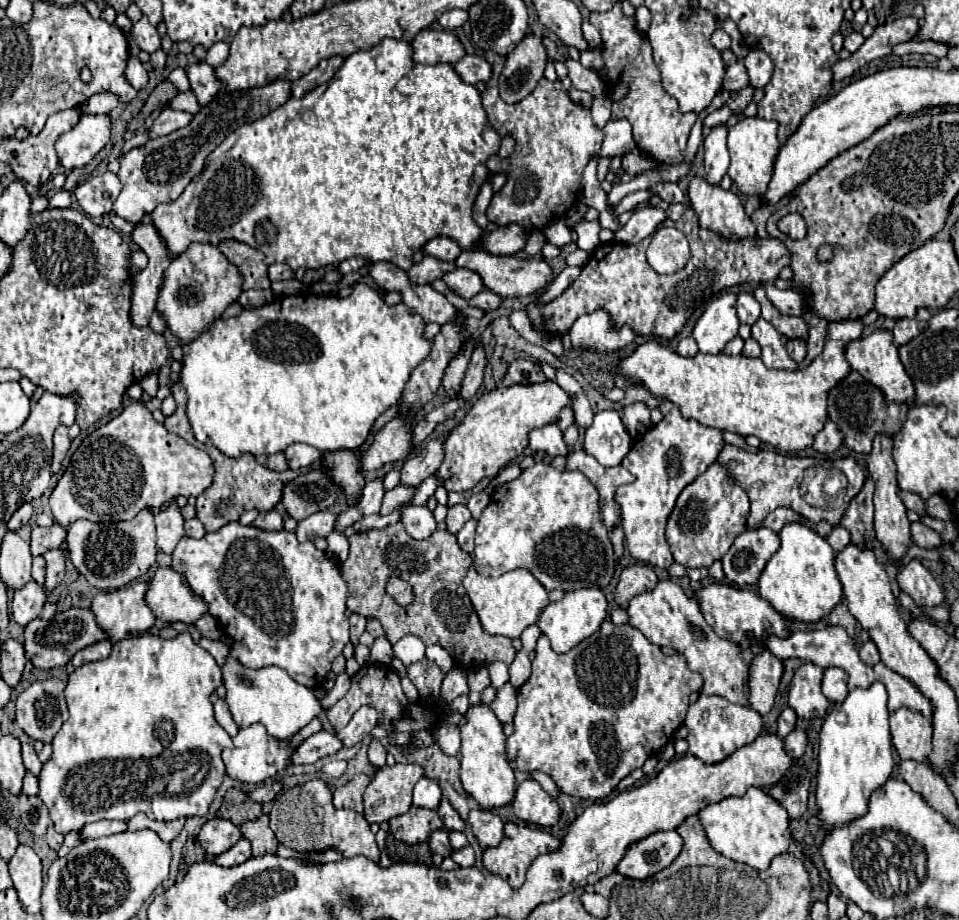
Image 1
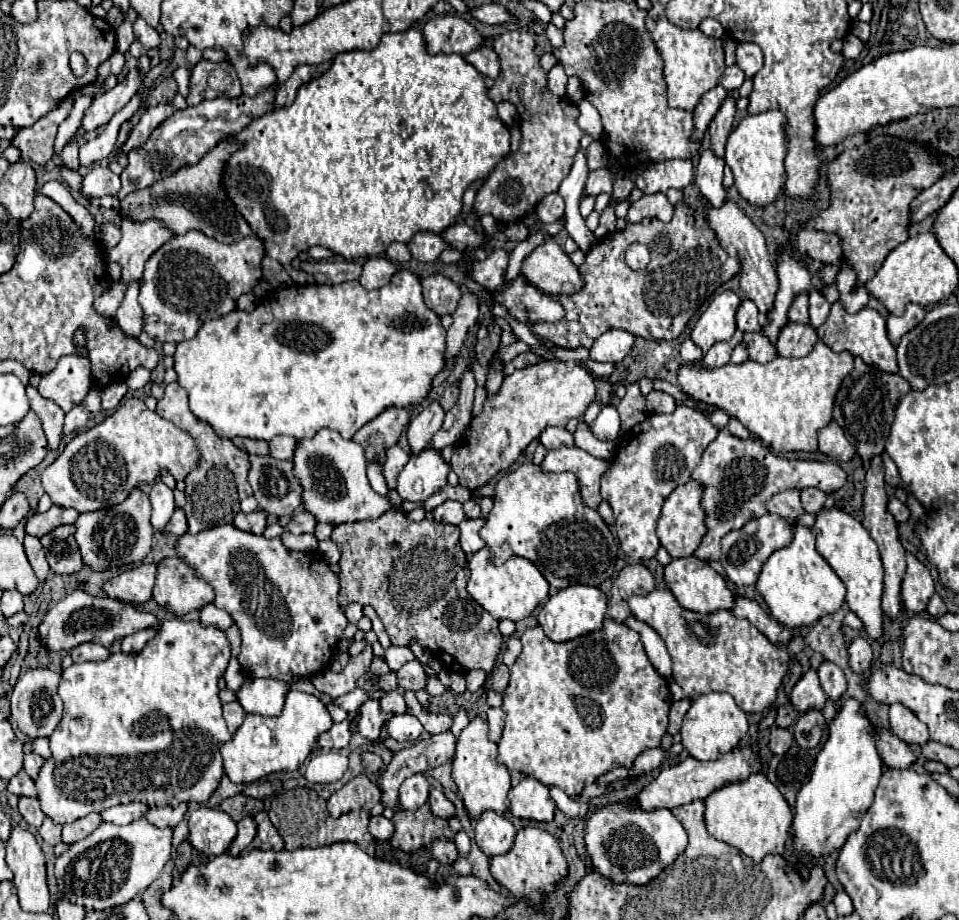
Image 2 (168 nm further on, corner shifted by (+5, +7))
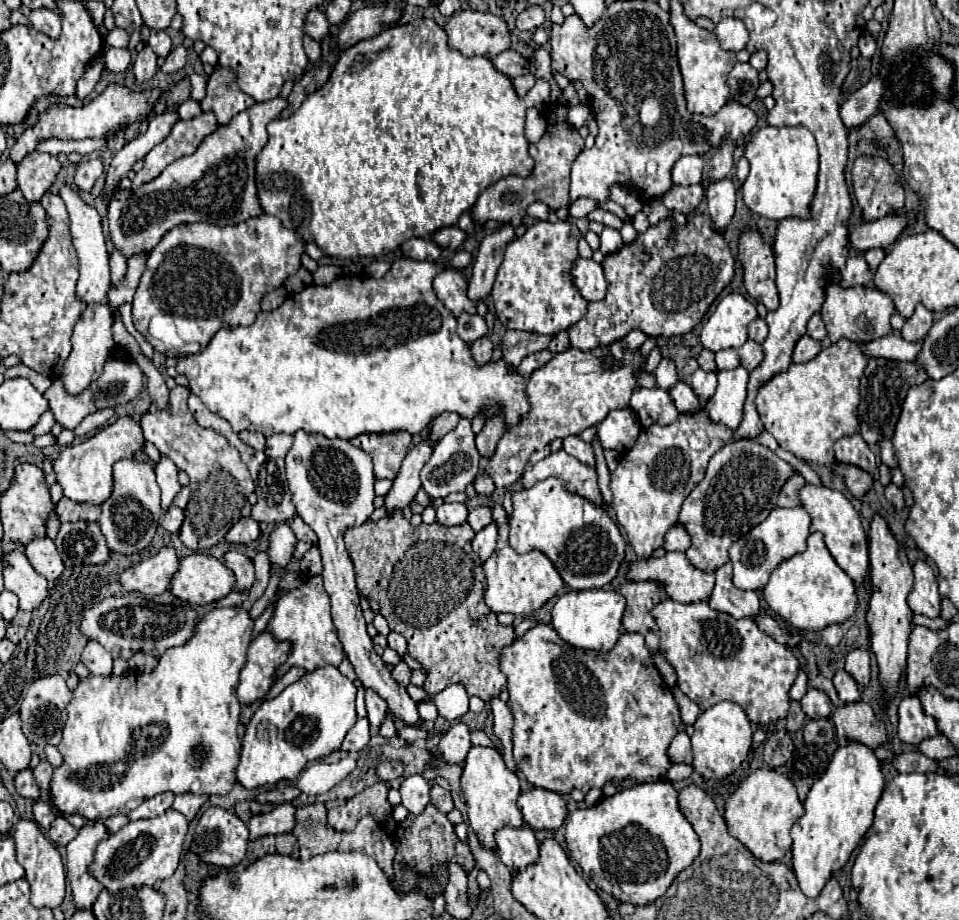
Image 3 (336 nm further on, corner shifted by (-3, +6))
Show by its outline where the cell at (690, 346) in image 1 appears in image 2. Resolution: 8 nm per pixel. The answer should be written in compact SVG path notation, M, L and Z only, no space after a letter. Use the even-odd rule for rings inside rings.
M685 339L681 345L681 359L683 363L699 363L703 359L703 351L691 339Z

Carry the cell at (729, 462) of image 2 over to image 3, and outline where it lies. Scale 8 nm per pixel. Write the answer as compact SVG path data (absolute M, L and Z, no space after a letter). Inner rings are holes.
M749 438L725 444L709 460L705 478L685 498L679 514L679 522L689 528L689 534L693 536L693 546L689 552L685 552L691 564L709 572L725 564L729 560L729 546L769 516L769 512L777 506L777 496L783 484L795 472L797 470L791 464L777 458L769 448Z

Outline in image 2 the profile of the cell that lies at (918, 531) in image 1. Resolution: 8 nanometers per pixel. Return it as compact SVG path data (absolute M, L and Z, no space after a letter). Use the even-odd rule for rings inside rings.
M889 497L889 503L887 503L887 509L889 513L895 517L897 523L903 523L909 519L909 509L897 499L897 497Z

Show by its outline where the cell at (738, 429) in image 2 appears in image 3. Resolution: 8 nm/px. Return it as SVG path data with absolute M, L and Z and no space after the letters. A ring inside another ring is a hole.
M737 366L733 370L721 370L717 376L719 384L707 402L707 412L713 422L721 422L731 430L737 430L743 416L749 370L745 366Z

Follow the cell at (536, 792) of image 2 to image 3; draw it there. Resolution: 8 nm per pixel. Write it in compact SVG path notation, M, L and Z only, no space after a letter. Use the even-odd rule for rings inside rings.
M531 788L517 800L523 820L533 830L557 830L567 816L565 798L545 788Z

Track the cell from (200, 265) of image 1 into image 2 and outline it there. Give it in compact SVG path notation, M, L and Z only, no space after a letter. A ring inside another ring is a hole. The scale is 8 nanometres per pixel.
M187 231L181 237L171 237L165 241L145 263L145 271L141 277L141 295L139 303L145 315L159 315L157 323L143 323L143 331L161 343L181 343L193 339L201 325L209 319L217 319L235 309L239 295L251 293L253 287L261 281L261 261L265 257L265 241L249 235L239 239L237 243L221 243L207 237L201 231Z

